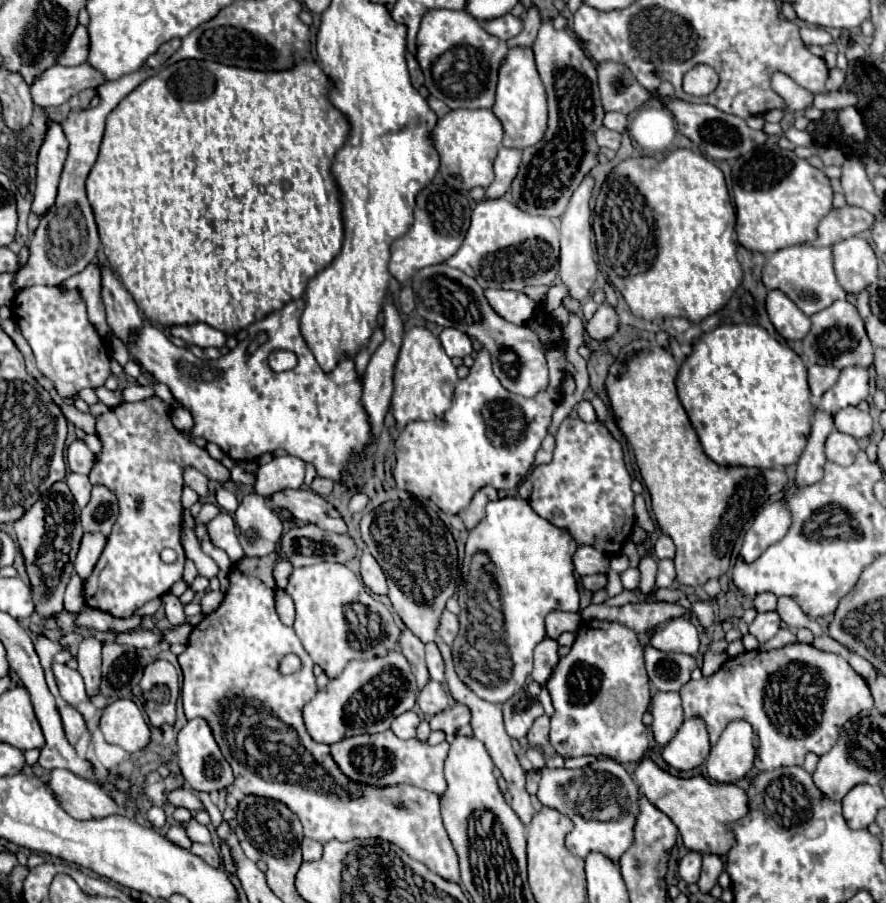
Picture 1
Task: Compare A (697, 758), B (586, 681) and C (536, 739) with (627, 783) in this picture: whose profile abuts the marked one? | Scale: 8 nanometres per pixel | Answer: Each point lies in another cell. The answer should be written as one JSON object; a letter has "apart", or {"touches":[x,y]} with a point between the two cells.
{"A":"apart","B":{"touches":[611,758]},"C":"apart"}

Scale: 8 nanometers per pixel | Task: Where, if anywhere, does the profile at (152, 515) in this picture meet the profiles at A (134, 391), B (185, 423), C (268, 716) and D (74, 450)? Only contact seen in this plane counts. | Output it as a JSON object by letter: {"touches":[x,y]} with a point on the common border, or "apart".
{"A":{"touches":[139,400]},"B":{"touches":[175,425]},"C":"apart","D":{"touches":[92,464]}}

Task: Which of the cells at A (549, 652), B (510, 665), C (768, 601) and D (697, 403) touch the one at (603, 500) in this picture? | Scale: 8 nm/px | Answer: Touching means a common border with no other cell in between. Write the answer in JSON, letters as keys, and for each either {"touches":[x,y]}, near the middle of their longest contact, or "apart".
{"A":"apart","B":{"touches":[552,523]},"C":"apart","D":"apart"}

